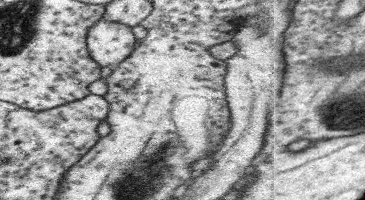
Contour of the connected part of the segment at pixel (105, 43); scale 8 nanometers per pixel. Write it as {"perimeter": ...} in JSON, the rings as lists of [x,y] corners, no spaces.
{"perimeter":[[[102,18],[94,22],[86,34],[89,58],[100,67],[115,67],[131,54],[136,44],[131,27]]]}

